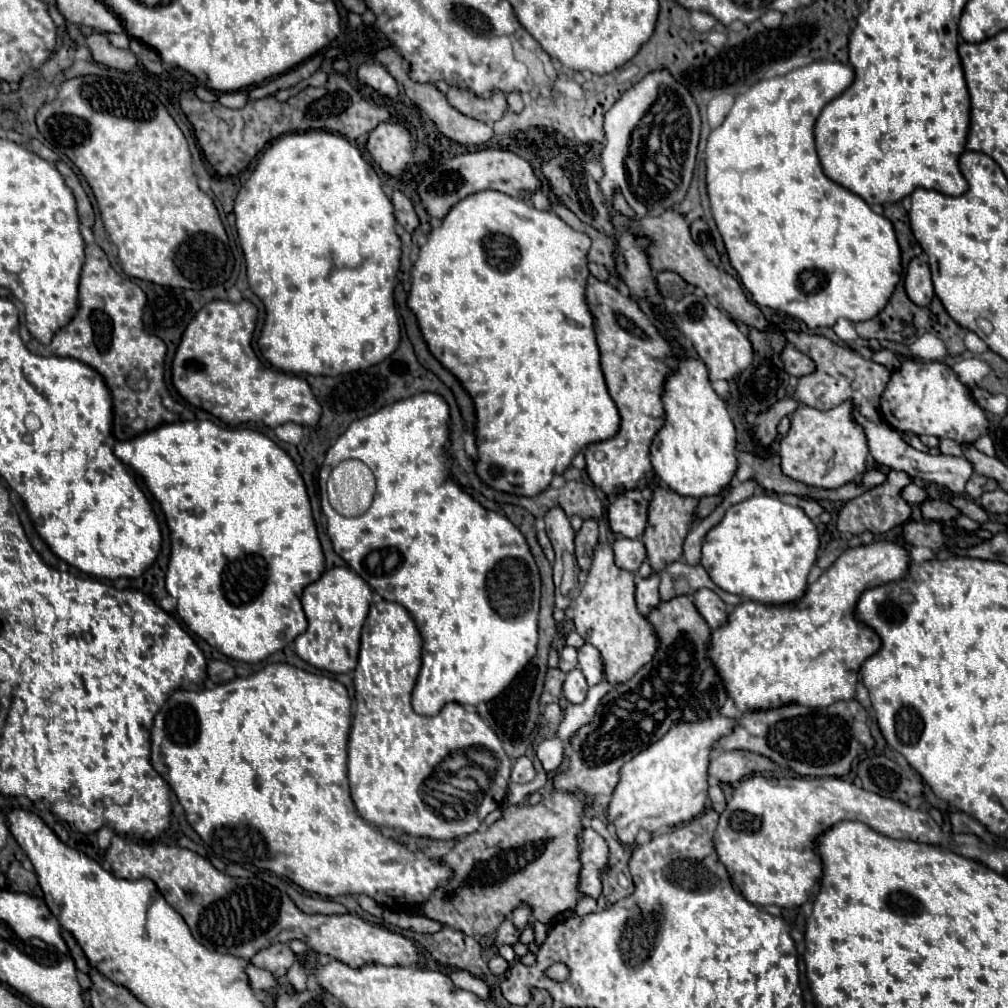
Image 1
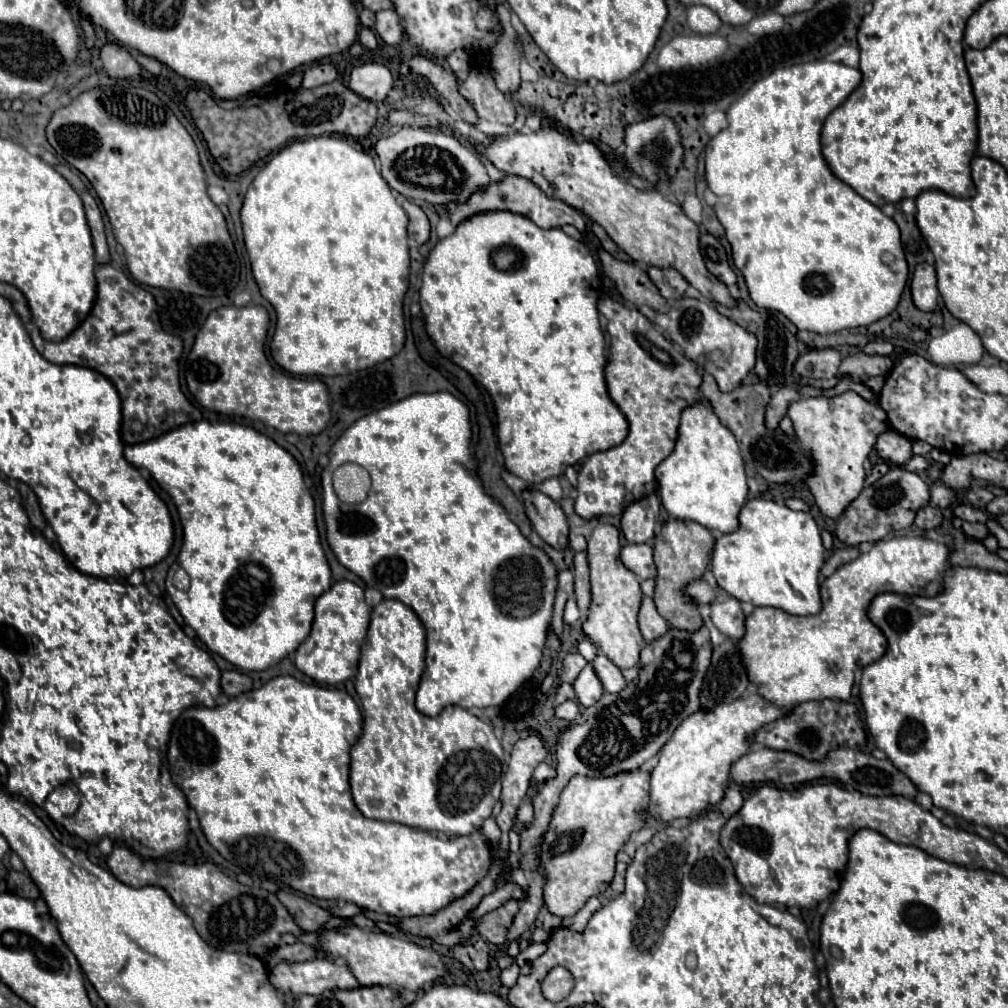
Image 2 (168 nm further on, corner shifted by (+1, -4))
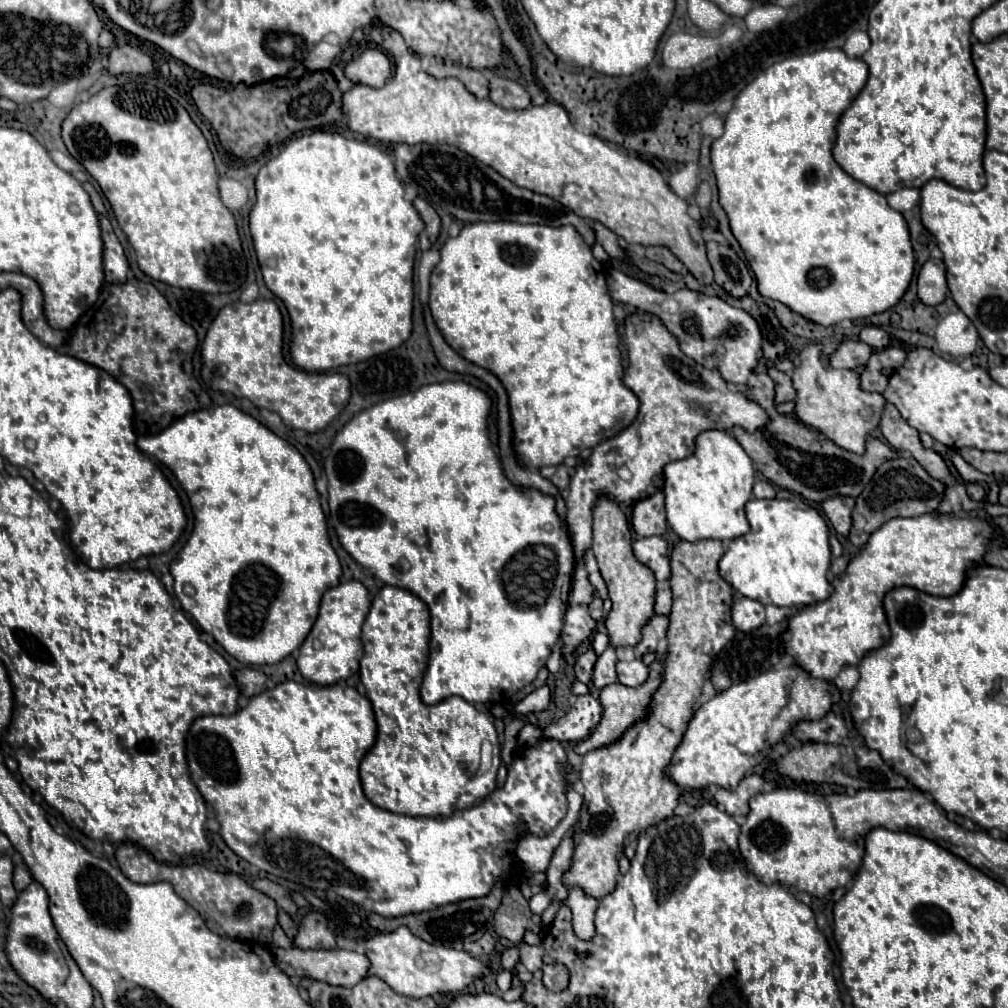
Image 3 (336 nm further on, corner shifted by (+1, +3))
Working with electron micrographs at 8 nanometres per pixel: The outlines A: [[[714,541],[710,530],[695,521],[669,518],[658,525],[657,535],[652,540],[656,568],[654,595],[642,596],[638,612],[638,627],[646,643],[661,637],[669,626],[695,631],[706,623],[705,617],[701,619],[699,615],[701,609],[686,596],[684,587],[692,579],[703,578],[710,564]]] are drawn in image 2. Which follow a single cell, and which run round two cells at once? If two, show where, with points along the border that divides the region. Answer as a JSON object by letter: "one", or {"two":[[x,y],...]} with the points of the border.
{"A":{"two":[[652,597],[656,610],[670,625]]}}

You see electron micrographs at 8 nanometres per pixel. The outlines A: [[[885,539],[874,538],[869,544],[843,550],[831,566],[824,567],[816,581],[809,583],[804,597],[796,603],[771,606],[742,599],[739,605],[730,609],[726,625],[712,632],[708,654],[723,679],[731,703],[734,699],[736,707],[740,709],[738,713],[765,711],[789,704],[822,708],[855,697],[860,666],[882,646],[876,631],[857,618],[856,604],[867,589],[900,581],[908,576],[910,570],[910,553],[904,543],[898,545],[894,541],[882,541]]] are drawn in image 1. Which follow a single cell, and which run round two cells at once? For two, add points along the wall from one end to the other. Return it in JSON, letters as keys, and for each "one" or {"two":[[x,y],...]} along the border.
{"A":"one"}

